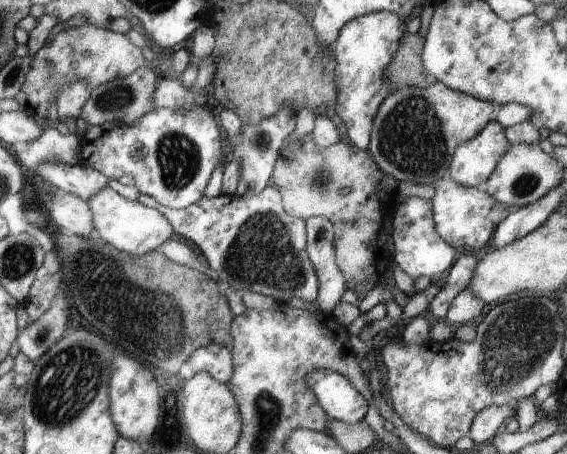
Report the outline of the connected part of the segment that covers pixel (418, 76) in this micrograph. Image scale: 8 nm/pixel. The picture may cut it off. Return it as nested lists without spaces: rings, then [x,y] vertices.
[[[419,32],[405,35],[389,68],[389,80],[393,89],[402,86],[426,87],[433,81],[423,63],[425,37]]]

